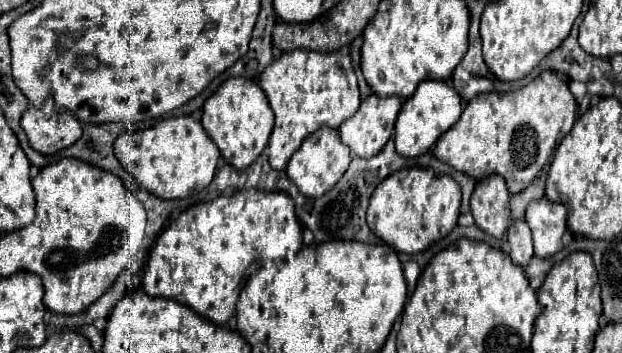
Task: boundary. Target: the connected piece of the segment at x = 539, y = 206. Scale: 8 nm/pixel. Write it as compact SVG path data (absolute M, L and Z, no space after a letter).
M537 199L527 205L525 221L533 233L535 255L539 259L547 259L563 249L561 237L567 229L567 207L549 199Z

